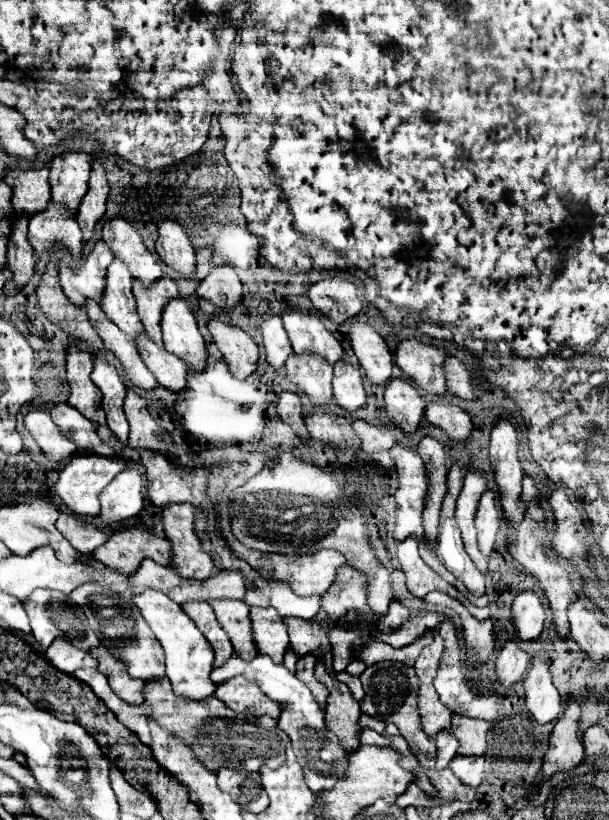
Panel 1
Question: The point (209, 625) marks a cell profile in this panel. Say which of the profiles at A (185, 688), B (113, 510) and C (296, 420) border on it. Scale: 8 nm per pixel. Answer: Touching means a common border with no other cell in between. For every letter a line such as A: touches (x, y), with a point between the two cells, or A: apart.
A: touches (200, 632)
B: apart
C: apart

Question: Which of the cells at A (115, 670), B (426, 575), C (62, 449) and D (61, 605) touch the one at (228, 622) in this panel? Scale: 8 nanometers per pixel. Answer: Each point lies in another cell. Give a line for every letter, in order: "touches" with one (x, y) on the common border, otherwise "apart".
A: apart
B: apart
C: apart
D: apart

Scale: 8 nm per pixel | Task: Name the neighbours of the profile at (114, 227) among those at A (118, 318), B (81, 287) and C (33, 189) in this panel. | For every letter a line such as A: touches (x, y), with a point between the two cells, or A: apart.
A: touches (125, 263)
B: touches (108, 246)
C: apart

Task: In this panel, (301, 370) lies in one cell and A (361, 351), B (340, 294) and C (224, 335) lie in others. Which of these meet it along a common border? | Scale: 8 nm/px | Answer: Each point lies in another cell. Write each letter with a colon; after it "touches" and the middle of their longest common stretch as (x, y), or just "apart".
A: apart
B: apart
C: apart

